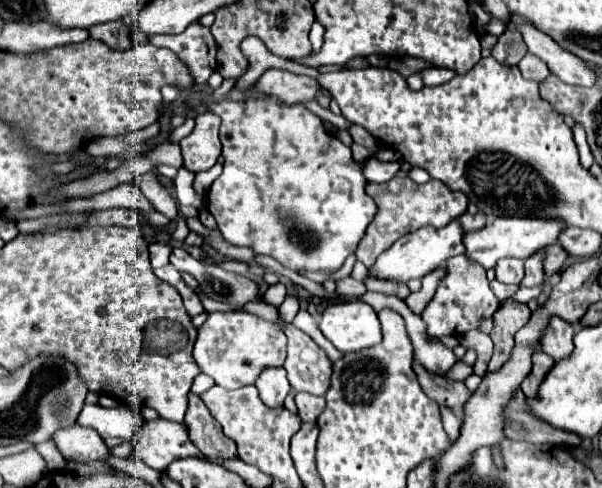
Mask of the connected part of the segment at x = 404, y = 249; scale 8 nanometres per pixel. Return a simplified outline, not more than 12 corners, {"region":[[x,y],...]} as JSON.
{"region":[[458,220],[402,236],[368,276],[408,282],[464,254]]}

